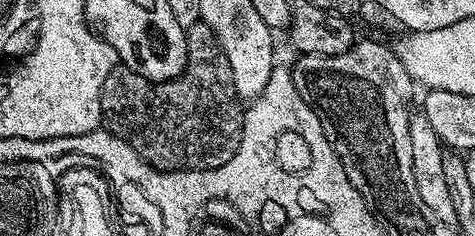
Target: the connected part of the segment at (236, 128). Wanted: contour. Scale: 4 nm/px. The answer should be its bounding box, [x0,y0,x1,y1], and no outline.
[101,21,244,171]

